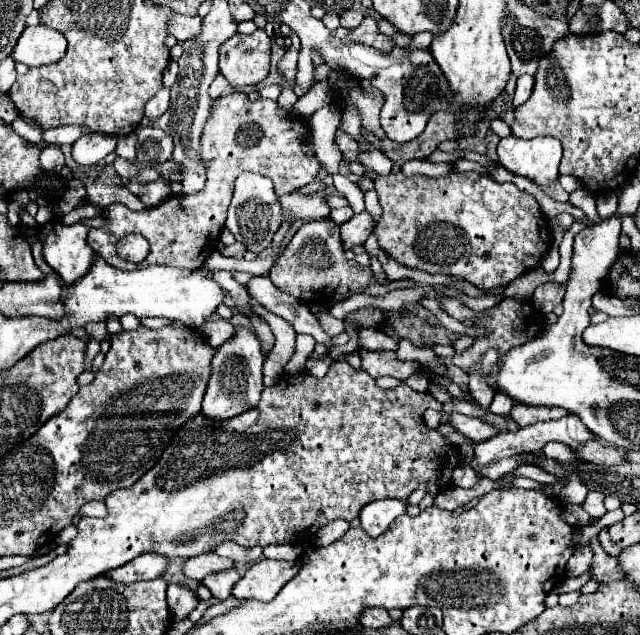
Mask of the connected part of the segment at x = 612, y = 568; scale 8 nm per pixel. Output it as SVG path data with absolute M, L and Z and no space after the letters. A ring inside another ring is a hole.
M592 538L588 542L588 546L594 550L594 560L592 560L592 568L590 568L590 578L598 580L598 582L608 582L608 580L624 580L624 574L620 572L618 566L618 558L608 556L604 552L604 548L600 546L598 538Z

